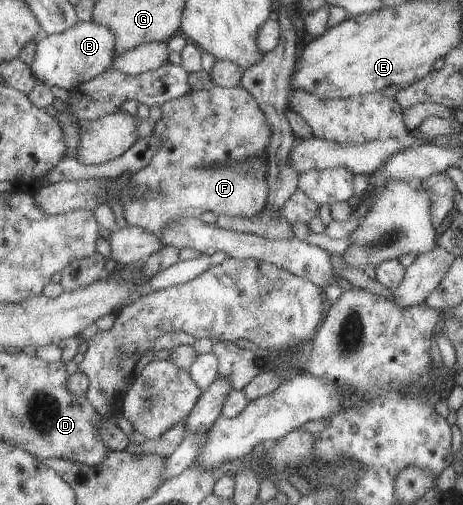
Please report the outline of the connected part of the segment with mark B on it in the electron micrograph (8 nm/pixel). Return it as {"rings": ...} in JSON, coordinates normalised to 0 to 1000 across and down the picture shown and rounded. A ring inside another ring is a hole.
{"rings":[[[164,42],[160,51],[127,65],[97,69],[76,87],[76,111],[63,131],[71,152],[82,164],[102,172],[138,176],[145,182],[160,178],[181,160],[238,135],[251,113],[248,69],[225,50],[199,42]]]}

